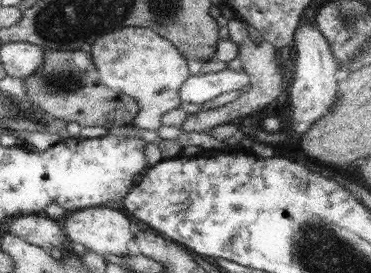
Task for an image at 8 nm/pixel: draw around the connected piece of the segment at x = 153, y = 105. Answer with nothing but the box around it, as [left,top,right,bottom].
[90,27,190,131]

